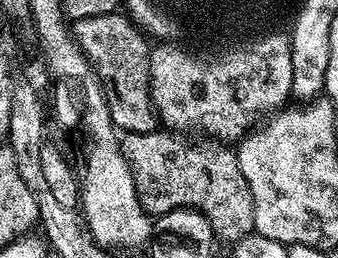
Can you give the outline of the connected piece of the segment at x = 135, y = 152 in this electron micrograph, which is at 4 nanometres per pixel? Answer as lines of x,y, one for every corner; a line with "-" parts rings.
181,131
127,133
121,137
123,159
127,159
139,203
150,215
160,215
176,209
198,209
200,213
207,215
218,238
236,239
254,232
251,187
247,187
247,179
243,179
243,171
239,171
236,152
226,142
216,139
196,141
193,137
196,136
186,135

